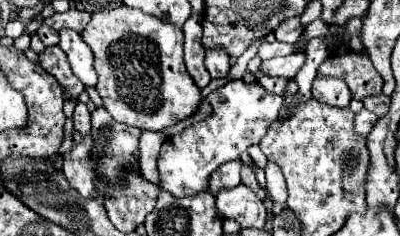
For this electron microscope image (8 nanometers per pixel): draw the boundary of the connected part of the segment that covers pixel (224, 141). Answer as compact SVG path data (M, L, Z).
M243 79L229 81L221 89L207 95L213 105L213 115L197 125L187 127L183 133L173 135L161 147L157 157L161 187L175 197L195 195L207 189L209 175L223 163L239 159L249 145L259 143L267 133L267 127L277 119L283 99L269 93L261 85L247 85Z

